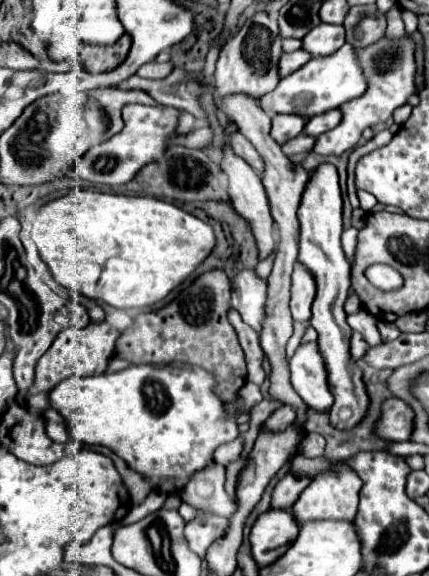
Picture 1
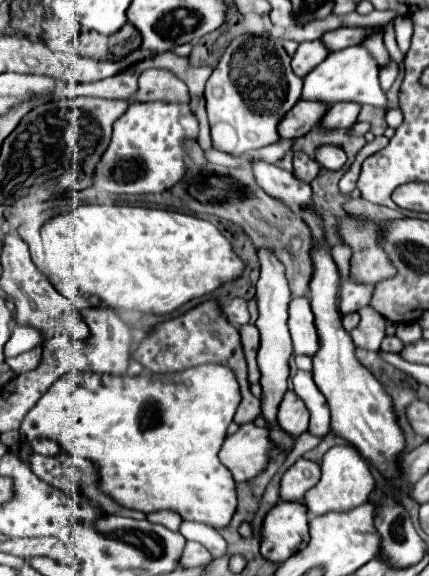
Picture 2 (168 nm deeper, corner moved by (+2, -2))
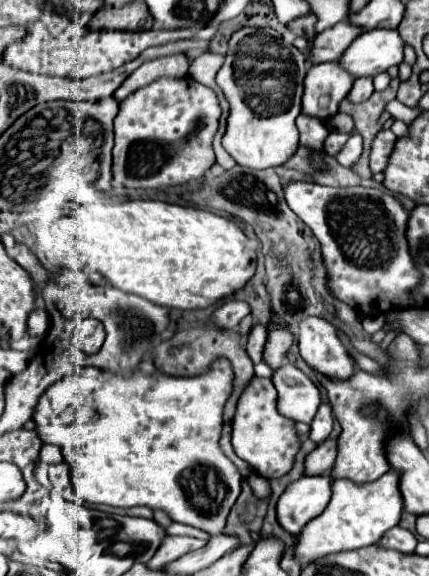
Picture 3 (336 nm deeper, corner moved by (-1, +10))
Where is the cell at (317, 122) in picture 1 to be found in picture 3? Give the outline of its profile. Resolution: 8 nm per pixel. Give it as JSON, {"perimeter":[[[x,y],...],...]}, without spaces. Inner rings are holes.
{"perimeter":[[[360,78],[360,80],[354,82],[354,86],[352,86],[352,90],[348,92],[346,98],[348,98],[352,104],[362,104],[362,102],[366,102],[366,100],[372,96],[372,92],[374,92],[372,78]]]}

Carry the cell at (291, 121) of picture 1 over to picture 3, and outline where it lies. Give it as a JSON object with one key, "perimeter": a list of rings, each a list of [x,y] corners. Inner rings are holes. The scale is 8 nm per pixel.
{"perimeter":[[[336,62],[316,64],[308,70],[304,80],[302,114],[318,120],[328,120],[336,114],[336,104],[344,100],[352,88],[352,76],[348,76]]]}

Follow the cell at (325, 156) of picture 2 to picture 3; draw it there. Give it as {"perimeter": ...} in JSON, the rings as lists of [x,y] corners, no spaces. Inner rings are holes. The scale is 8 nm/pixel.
{"perimeter":[[[352,132],[350,138],[348,138],[348,142],[344,144],[344,148],[338,152],[336,160],[338,160],[342,166],[352,166],[352,164],[358,160],[360,154],[362,154],[362,138],[360,138],[356,132]]]}

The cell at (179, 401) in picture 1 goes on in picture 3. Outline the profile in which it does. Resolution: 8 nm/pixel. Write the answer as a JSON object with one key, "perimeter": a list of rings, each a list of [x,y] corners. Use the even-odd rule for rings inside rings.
{"perimeter":[[[216,358],[206,372],[196,376],[170,376],[160,370],[142,374],[114,374],[94,366],[80,368],[54,382],[40,396],[32,420],[42,442],[58,444],[72,470],[74,492],[90,504],[108,506],[148,506],[170,514],[174,522],[190,524],[220,534],[236,498],[242,476],[218,446],[222,432],[222,410],[234,388],[234,370],[226,358]]]}

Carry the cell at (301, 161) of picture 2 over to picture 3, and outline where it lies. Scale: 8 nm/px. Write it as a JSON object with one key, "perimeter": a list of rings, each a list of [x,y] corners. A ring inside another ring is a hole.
{"perimeter":[[[341,133],[341,135],[336,135],[336,137],[326,139],[324,143],[324,151],[331,156],[333,155],[335,156],[343,148],[348,138],[349,138],[348,134]]]}

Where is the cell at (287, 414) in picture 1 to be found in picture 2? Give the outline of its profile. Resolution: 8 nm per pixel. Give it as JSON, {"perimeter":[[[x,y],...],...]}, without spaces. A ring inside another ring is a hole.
{"perimeter":[[[293,390],[285,392],[283,402],[279,404],[277,420],[283,426],[283,430],[287,434],[291,434],[293,438],[299,438],[307,430],[307,426],[309,426],[309,410],[307,410],[305,402]]]}

